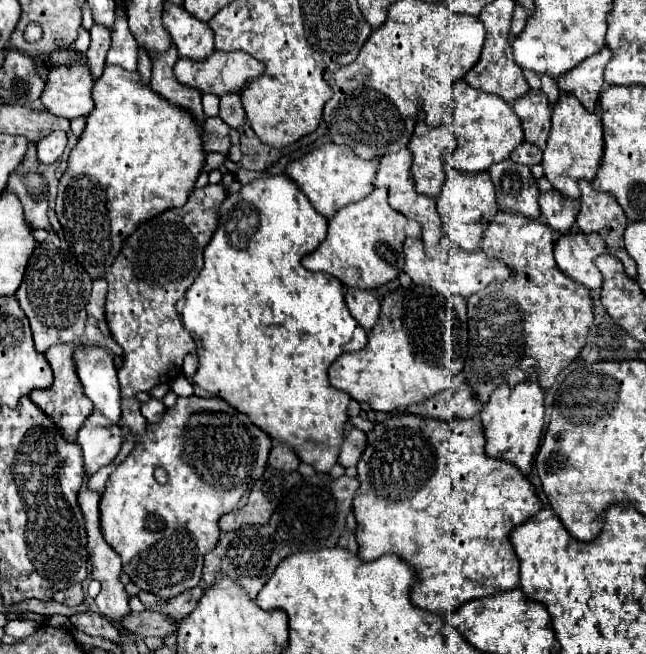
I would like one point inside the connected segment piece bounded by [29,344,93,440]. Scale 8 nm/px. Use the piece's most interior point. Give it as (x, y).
(65, 403)

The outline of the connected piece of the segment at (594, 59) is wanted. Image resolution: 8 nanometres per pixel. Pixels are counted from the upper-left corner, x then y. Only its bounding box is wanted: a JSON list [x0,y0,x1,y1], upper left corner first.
[557,48,611,112]

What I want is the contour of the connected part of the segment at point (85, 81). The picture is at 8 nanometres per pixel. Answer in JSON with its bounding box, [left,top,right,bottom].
[41,46,93,120]

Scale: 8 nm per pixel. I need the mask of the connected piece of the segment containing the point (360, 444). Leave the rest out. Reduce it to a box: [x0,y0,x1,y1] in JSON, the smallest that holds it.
[339,430,367,466]

